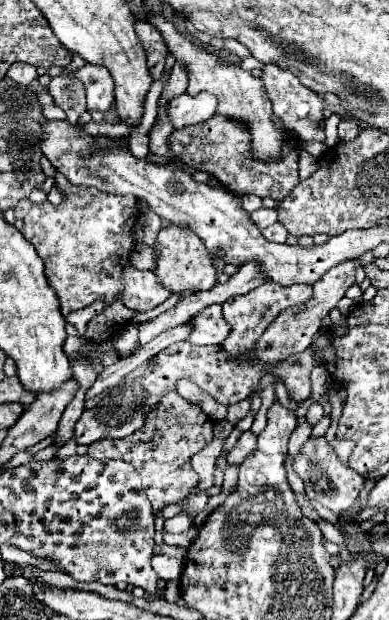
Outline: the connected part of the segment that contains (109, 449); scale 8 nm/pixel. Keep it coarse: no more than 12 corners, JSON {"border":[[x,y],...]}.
{"border":[[178,394],[88,454],[130,462],[158,510],[200,482],[214,420]]}

